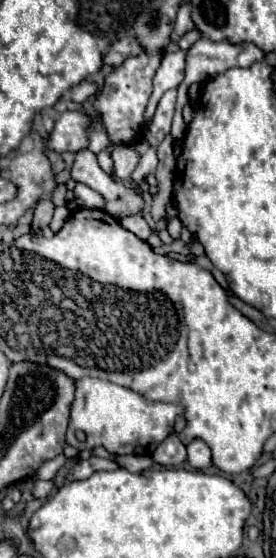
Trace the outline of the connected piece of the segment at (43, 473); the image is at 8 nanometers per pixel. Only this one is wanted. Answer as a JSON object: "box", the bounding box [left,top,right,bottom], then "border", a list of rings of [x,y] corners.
{"box":[38,453,68,480],"border":[[[63,453],[57,455],[54,459],[48,460],[38,469],[38,480],[51,480],[57,472],[67,463],[68,459]]]}

